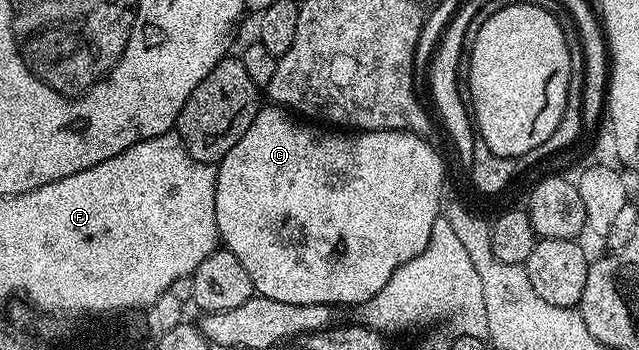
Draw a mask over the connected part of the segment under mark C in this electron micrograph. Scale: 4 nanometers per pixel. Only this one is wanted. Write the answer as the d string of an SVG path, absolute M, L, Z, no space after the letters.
M275 105L261 106L254 117L254 121L250 121L250 129L246 129L246 133L242 133L242 137L238 137L238 145L234 145L234 149L230 149L230 153L226 153L226 157L220 160L216 167L216 224L220 230L220 243L223 244L227 250L232 251L234 257L238 257L238 261L242 261L242 269L246 269L246 273L250 273L252 290L255 294L265 295L274 301L290 301L290 305L318 305L319 303L330 303L333 305L353 303L353 305L359 305L366 301L370 301L370 297L374 297L374 293L378 293L378 289L382 289L382 285L386 285L386 281L390 281L394 269L406 265L406 261L418 257L418 253L422 253L422 249L426 249L426 245L432 236L434 221L441 218L442 207L440 211L440 198L444 195L444 159L430 144L427 143L426 140L427 138L425 138L424 135L416 135L412 131L362 131L359 133L337 133L332 129L321 129L319 126L309 125L307 122L293 117L283 107Z

